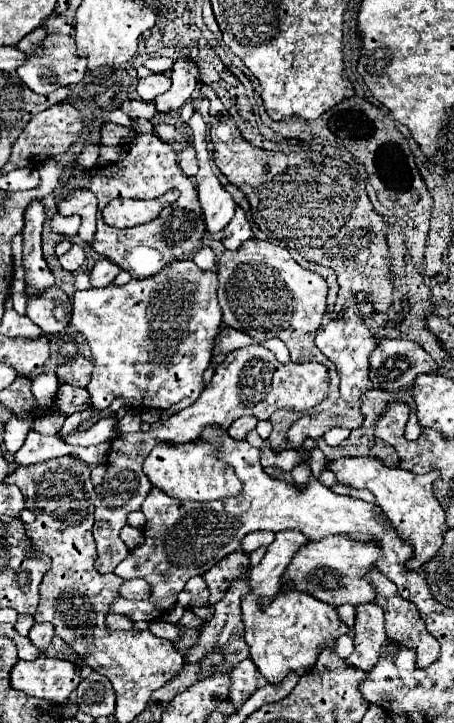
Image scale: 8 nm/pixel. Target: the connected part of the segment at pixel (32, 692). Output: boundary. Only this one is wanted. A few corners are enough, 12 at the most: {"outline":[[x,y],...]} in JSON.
{"outline":[[40,656],[18,660],[10,684],[60,704],[82,680],[80,666]]}

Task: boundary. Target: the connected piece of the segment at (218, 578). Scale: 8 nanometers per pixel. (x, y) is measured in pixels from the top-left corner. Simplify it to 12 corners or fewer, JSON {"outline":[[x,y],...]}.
{"outline":[[240,548],[222,558],[202,578],[210,588],[210,606],[226,592],[232,578],[250,564]]}

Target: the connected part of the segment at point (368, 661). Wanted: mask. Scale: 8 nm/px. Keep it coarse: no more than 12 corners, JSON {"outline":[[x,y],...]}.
{"outline":[[358,606],[354,652],[344,662],[364,672],[378,662],[384,612]]}

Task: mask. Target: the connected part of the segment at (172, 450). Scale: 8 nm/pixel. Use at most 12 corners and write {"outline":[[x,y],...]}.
{"outline":[[160,442],[144,460],[152,486],[188,500],[240,492],[204,442]]}

